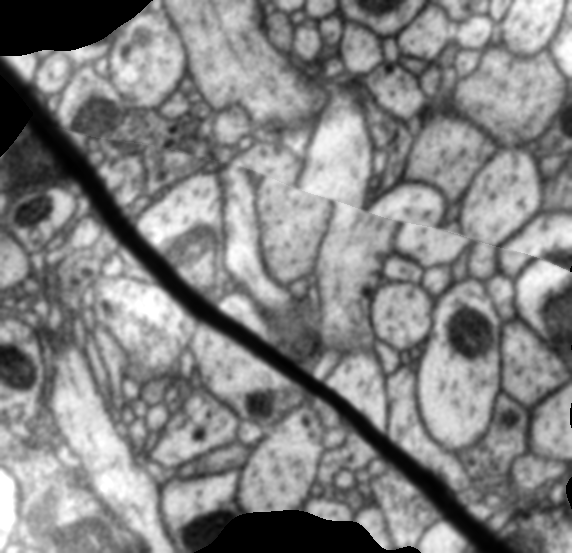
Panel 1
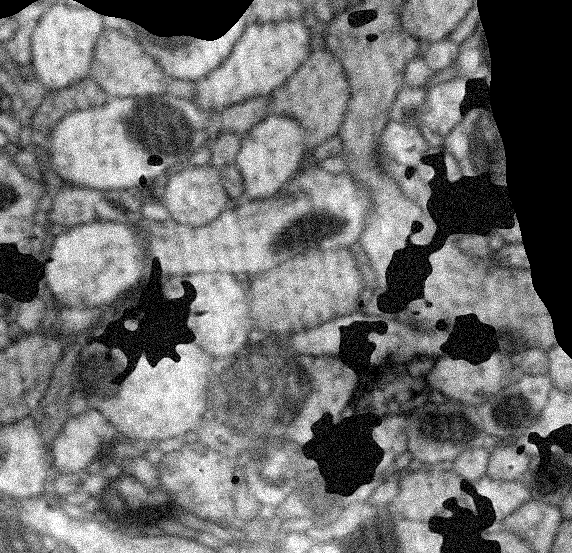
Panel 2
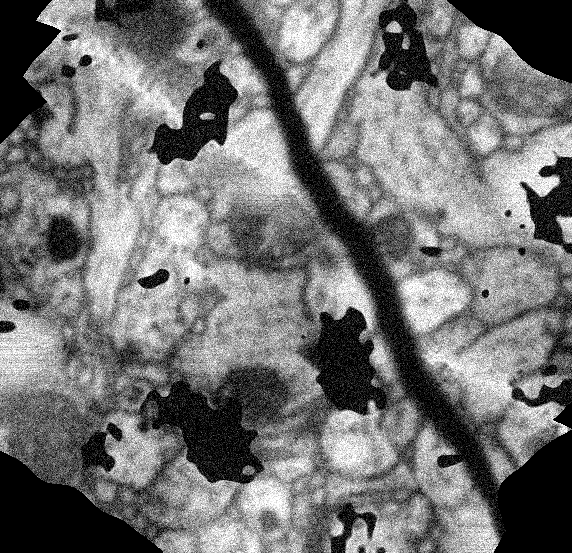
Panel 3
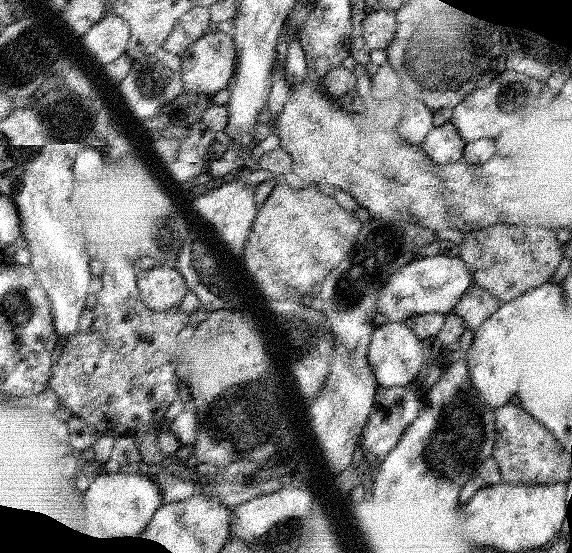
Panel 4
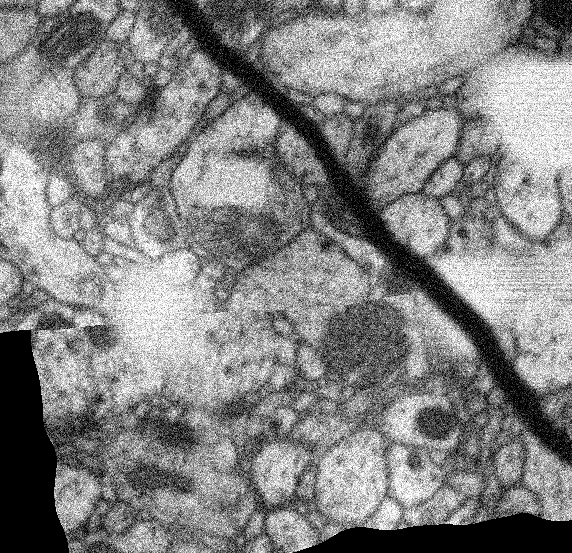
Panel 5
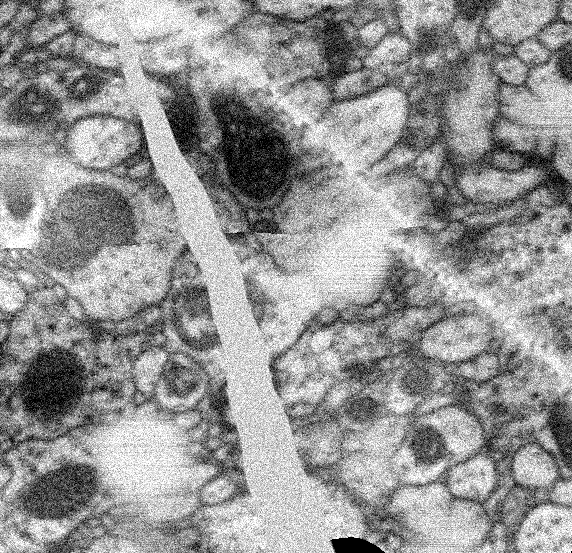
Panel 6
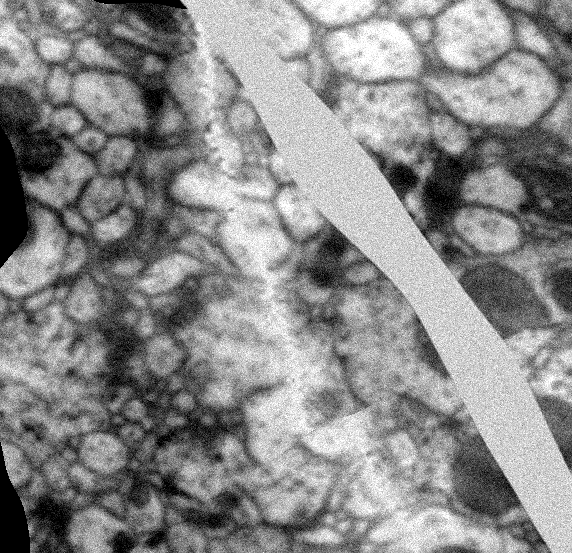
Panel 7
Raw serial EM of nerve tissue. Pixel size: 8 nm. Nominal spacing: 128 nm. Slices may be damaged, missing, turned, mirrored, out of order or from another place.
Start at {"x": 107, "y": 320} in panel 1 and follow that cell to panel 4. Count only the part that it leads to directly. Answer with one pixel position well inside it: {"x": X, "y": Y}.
{"x": 163, "y": 288}

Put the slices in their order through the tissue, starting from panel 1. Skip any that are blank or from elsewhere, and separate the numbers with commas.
1, 2, 3, 4, 5, 6, 7

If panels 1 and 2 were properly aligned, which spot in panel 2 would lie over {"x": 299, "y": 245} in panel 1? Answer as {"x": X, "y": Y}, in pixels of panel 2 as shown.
{"x": 279, "y": 284}

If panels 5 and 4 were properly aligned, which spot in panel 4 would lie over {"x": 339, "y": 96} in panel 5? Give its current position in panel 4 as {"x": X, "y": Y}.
{"x": 365, "y": 209}

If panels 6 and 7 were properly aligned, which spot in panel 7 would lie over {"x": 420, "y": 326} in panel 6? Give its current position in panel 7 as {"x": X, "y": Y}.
{"x": 132, "y": 441}

